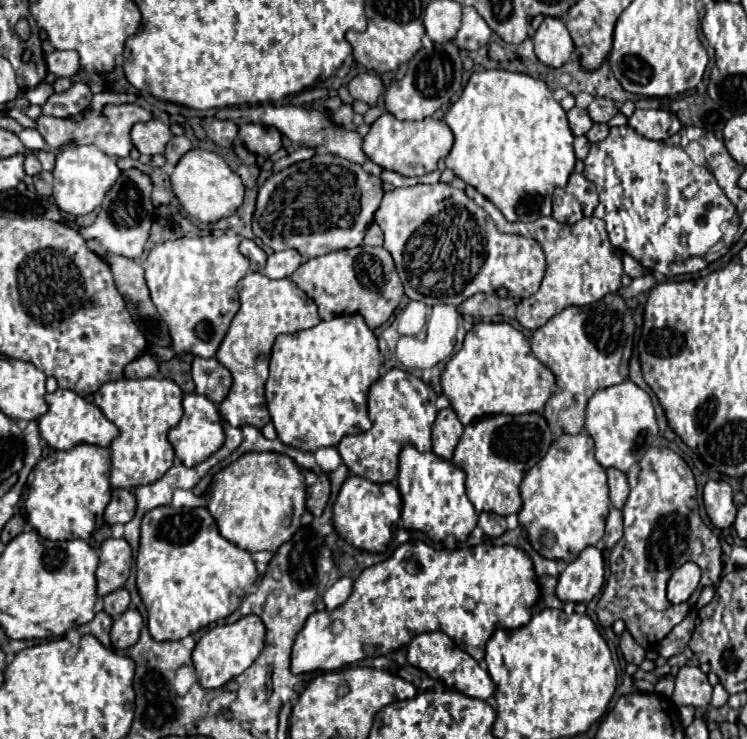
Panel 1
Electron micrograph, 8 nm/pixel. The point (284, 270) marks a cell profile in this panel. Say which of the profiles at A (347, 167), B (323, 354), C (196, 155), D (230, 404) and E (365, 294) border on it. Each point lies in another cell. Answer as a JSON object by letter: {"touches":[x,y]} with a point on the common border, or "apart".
{"A":{"touches":[291,248]},"B":"apart","C":"apart","D":{"touches":[273,278]},"E":{"touches":[297,268]}}

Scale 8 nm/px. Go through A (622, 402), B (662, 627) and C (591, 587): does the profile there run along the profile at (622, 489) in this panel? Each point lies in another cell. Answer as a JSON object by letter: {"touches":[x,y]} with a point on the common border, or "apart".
{"A":{"touches":[617,469]},"B":{"touches":[627,496]},"C":"apart"}

